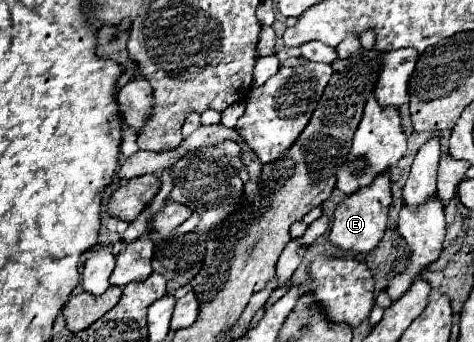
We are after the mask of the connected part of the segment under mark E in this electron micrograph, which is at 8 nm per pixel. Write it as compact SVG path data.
M378 177L374 185L368 185L366 189L358 189L356 193L348 195L334 213L332 229L330 229L330 243L338 249L350 249L352 253L368 253L372 251L386 229L386 213L390 207L390 181L388 177Z

